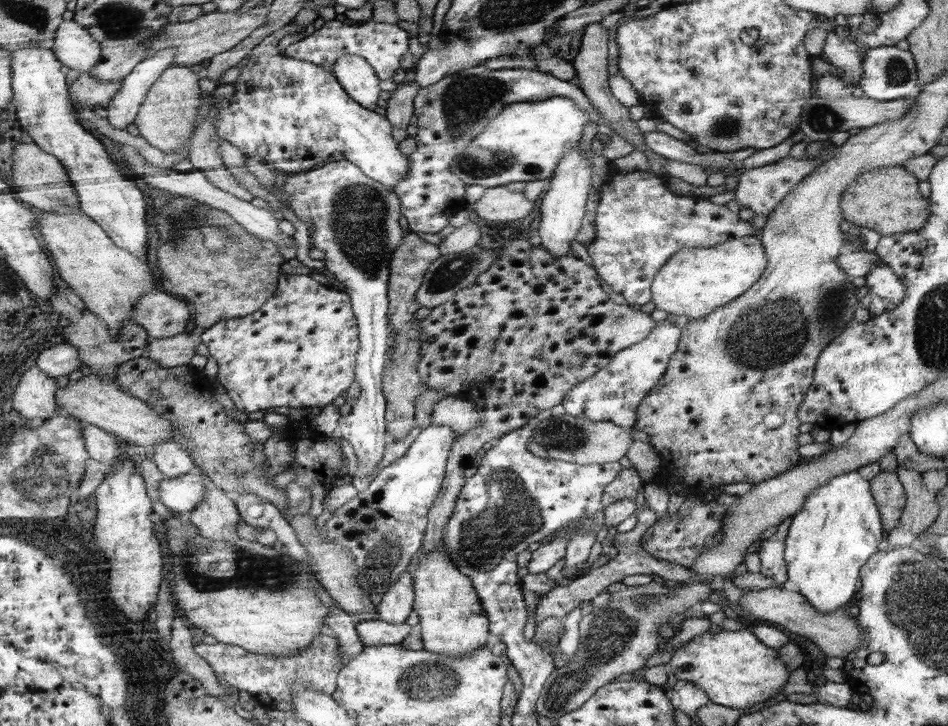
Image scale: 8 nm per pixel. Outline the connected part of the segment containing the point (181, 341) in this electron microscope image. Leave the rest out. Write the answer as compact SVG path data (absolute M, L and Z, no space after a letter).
M180 333L171 337L148 340L150 358L164 367L188 365L195 355L196 346L201 343L191 333Z

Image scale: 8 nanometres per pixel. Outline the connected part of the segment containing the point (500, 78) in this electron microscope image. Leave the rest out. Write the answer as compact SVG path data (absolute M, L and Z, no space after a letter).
M476 65L421 88L413 100L414 116L418 120L414 137L417 148L408 158L408 176L393 188L400 198L409 228L415 233L436 234L448 226L448 220L458 210L462 210L467 185L450 172L450 164L454 156L460 156L470 142L486 131L488 124L500 111L510 104L536 102L555 96L570 97L588 112L592 122L605 124L580 86L538 70L489 70L484 65Z

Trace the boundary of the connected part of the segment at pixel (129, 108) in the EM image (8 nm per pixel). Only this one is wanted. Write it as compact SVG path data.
M162 49L140 62L130 75L121 80L120 90L103 112L114 128L127 130L128 124L134 123L150 87L167 68L175 65L174 59L175 52L172 49Z

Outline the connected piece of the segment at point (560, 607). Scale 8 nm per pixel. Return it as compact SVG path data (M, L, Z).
M647 502L635 512L635 516L637 517L637 525L633 530L615 534L613 541L616 542L616 548L619 550L619 553L614 559L609 560L606 564L598 568L590 569L590 571L576 575L572 583L566 586L555 586L540 598L535 610L534 624L536 626L544 618L552 618L552 616L558 619L565 619L576 607L580 606L580 602L586 602L586 600L596 598L610 584L621 582L625 576L632 576L632 574L656 574L656 576L661 576L670 584L695 578L695 572L689 568L680 566L679 564L670 564L666 561L656 560L641 546L642 535L656 522L656 512L650 508Z

